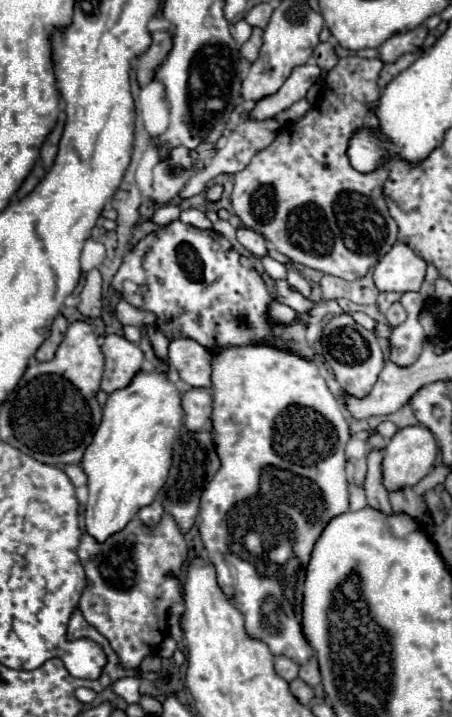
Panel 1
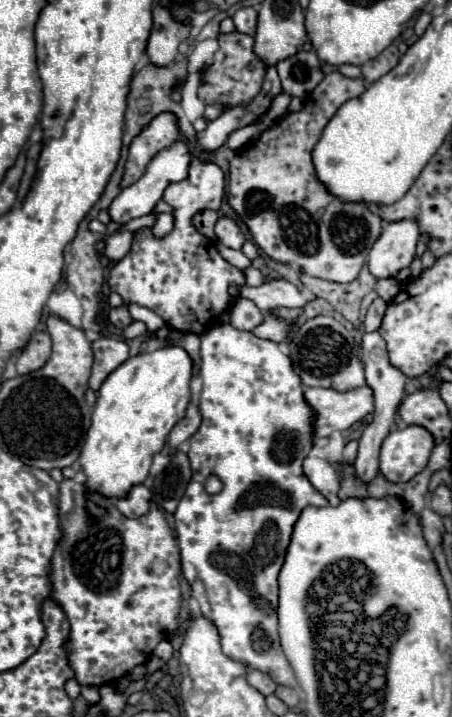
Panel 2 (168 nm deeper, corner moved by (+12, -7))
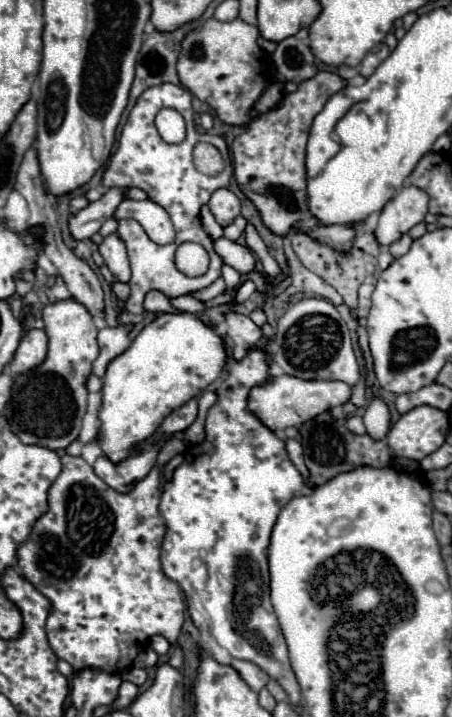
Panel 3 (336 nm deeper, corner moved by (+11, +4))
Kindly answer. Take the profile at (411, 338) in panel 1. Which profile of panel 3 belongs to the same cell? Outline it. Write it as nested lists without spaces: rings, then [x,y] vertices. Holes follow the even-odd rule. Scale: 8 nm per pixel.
[[[373,399],[363,415],[367,435],[373,437],[373,441],[385,439],[389,425],[391,425],[391,415],[389,415],[389,405],[383,399]]]

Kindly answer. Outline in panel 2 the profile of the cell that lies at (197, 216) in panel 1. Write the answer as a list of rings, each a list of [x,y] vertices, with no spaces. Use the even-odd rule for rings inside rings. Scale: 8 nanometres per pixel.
[[[158,214],[156,222],[154,222],[154,226],[150,230],[152,230],[152,234],[156,238],[162,238],[172,230],[172,224],[174,224],[174,218],[170,214]]]

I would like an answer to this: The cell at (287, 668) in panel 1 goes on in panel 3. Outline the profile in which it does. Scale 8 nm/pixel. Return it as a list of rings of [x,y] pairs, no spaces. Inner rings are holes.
[[[233,659],[233,661],[231,661],[231,665],[239,671],[239,675],[243,677],[243,681],[245,681],[253,691],[257,691],[257,693],[259,693],[259,691],[267,685],[267,681],[269,681],[269,675],[267,675],[261,667],[253,665],[251,661]]]

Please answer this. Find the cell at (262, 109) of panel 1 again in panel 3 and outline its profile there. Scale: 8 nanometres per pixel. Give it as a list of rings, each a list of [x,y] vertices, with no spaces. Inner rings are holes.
[[[113,187],[113,189],[107,189],[105,195],[95,201],[95,203],[89,203],[83,211],[75,213],[71,219],[69,219],[69,229],[71,229],[71,235],[75,239],[89,239],[91,235],[95,235],[99,231],[99,227],[103,225],[105,219],[113,217],[119,203],[127,199],[127,189],[125,187]]]

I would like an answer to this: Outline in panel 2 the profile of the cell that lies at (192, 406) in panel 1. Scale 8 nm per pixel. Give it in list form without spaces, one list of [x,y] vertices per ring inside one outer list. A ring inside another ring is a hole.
[[[190,404],[188,410],[186,410],[186,416],[172,428],[172,432],[168,436],[168,444],[178,448],[180,444],[184,444],[198,430],[198,426],[200,426],[200,412],[194,404]]]

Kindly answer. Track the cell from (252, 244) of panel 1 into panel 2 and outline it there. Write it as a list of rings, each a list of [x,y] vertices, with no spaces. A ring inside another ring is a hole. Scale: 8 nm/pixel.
[[[220,216],[220,218],[216,220],[214,232],[216,232],[218,240],[220,240],[224,246],[228,246],[228,248],[240,250],[240,246],[242,246],[244,240],[246,240],[244,234],[242,234],[242,230],[238,228],[238,224],[236,224],[230,216]]]

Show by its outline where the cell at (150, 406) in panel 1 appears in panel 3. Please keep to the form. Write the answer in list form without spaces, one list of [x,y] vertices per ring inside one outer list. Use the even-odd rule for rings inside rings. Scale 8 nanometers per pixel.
[[[159,315],[151,321],[131,347],[107,365],[97,413],[97,443],[103,455],[109,461],[125,461],[133,447],[149,439],[173,409],[179,409],[201,389],[221,379],[225,359],[223,337],[195,315]]]

